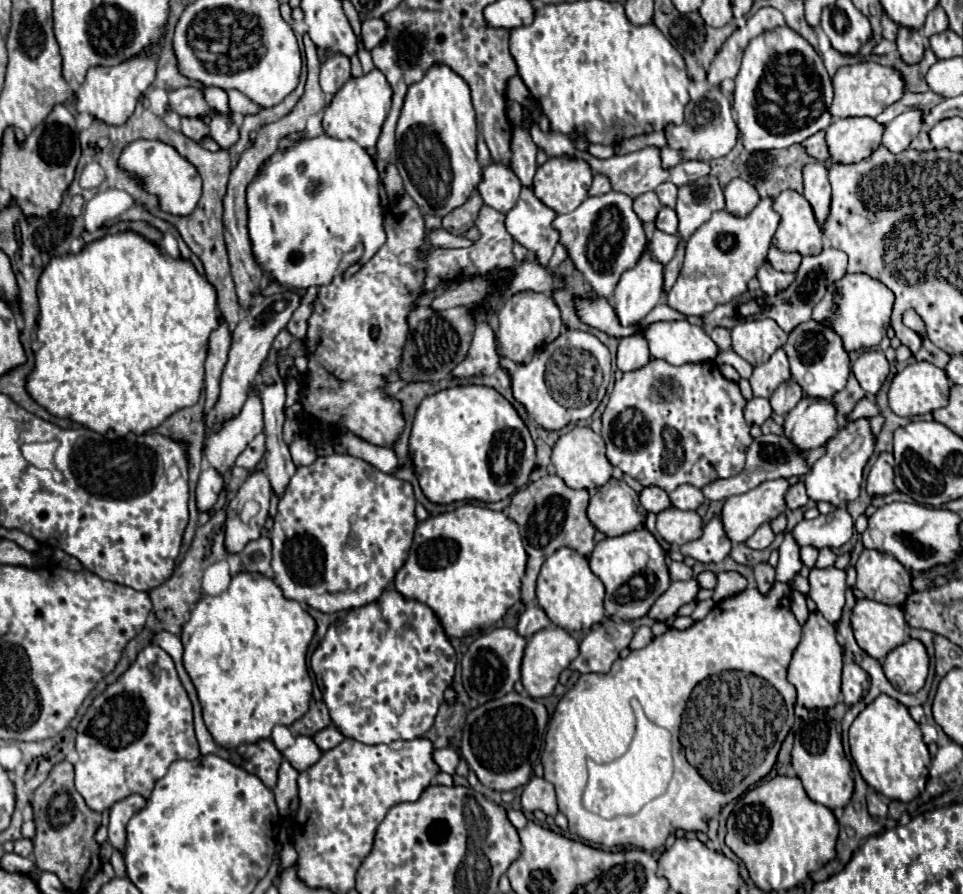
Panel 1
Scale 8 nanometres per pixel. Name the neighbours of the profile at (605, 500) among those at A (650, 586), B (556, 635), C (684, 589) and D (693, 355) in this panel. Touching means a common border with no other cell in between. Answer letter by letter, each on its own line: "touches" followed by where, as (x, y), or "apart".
A: touches (625, 533)
B: apart
C: apart
D: apart

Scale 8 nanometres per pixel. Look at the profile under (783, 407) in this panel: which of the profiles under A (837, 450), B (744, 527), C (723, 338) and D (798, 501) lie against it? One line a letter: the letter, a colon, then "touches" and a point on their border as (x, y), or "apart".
A: apart
B: apart
C: apart
D: apart

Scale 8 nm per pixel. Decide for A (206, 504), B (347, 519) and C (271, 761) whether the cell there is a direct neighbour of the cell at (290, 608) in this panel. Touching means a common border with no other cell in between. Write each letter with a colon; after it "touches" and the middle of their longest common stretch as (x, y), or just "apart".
A: apart
B: touches (285, 595)
C: touches (256, 741)

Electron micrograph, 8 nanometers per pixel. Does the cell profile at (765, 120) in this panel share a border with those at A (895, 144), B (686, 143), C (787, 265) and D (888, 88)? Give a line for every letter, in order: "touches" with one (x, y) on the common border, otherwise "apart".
A: apart
B: touches (735, 120)
C: apart
D: touches (832, 98)

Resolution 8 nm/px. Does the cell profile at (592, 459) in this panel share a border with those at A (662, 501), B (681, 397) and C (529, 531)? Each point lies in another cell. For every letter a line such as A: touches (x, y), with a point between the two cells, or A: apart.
A: apart
B: touches (606, 451)
C: touches (567, 484)

